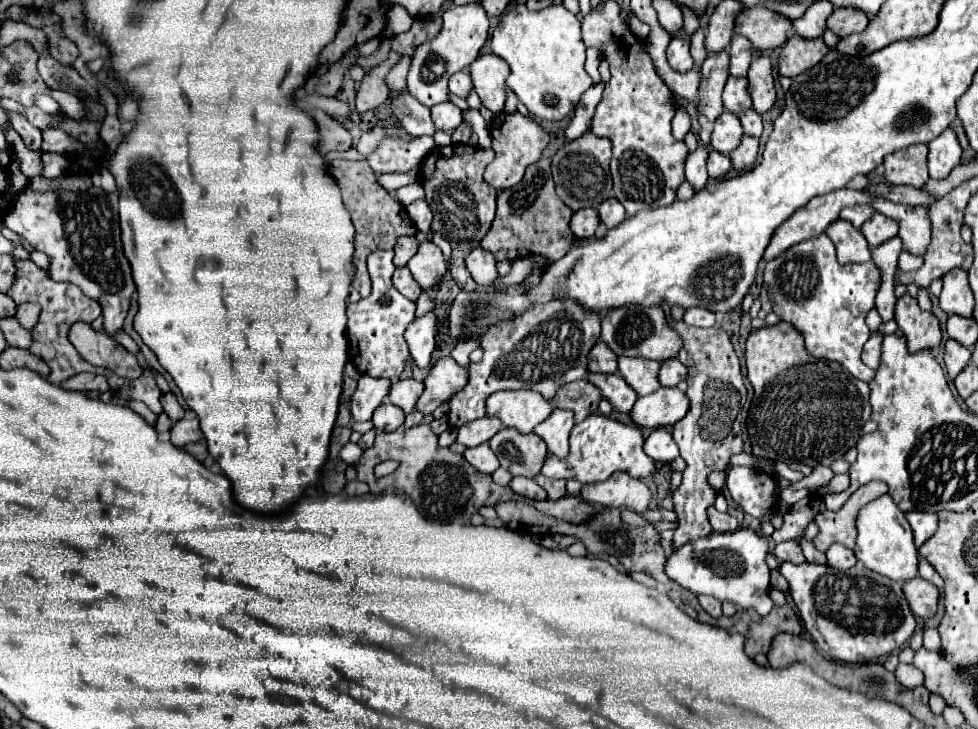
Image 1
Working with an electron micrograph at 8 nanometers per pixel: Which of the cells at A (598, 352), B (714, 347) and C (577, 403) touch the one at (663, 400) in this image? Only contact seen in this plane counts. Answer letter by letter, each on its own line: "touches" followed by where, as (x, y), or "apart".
A: apart
B: touches (687, 410)
C: apart

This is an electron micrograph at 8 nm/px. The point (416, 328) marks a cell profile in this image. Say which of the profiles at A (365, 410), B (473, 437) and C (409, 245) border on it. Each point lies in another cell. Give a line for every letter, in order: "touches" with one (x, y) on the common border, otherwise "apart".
A: apart
B: apart
C: apart

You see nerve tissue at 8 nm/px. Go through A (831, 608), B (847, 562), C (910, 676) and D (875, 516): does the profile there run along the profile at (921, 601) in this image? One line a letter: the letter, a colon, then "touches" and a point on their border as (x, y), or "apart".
A: touches (907, 601)
B: apart
C: apart
D: touches (910, 579)

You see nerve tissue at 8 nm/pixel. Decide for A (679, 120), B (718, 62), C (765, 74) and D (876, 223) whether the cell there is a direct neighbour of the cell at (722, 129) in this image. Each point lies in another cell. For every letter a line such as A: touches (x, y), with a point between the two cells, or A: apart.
A: apart
B: touches (719, 115)
C: apart
D: apart

